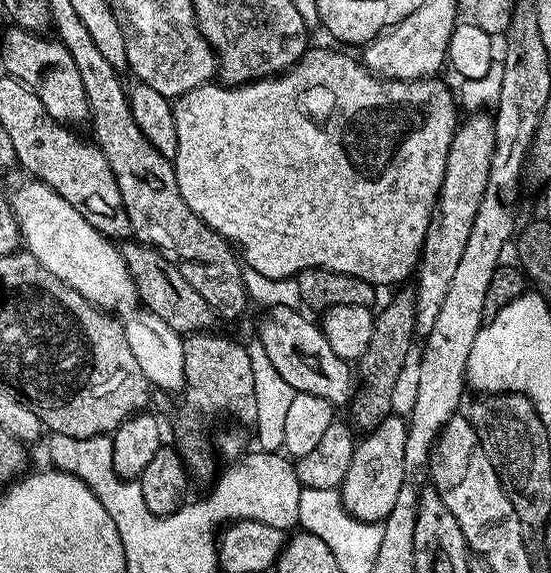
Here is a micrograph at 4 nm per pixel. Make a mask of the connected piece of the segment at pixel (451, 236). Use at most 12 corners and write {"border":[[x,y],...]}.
{"border":[[463,118],[414,274],[434,327],[490,179],[496,122]]}

